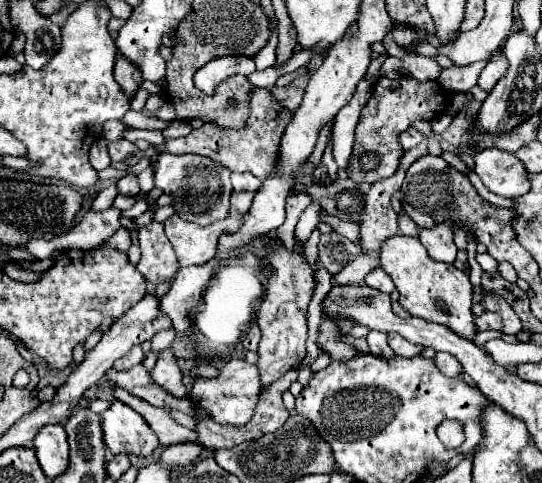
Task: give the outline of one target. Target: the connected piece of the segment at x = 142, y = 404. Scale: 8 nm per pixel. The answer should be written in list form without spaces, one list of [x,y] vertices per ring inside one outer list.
[[[113,387],[113,397],[123,401],[125,405],[129,405],[131,409],[135,409],[145,421],[147,425],[153,429],[153,433],[161,439],[163,447],[175,445],[175,443],[199,443],[199,437],[195,431],[179,425],[165,409],[155,409],[151,403],[131,395],[129,391],[121,389],[121,387]]]

